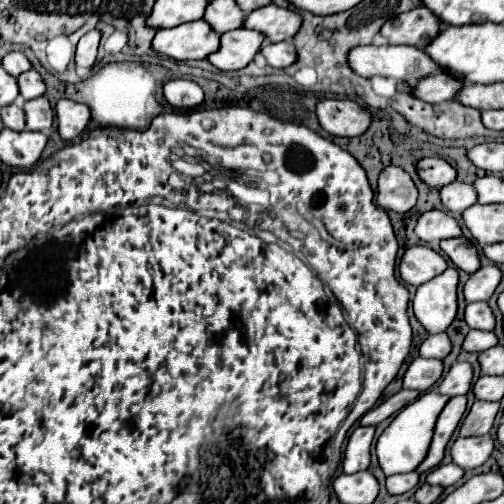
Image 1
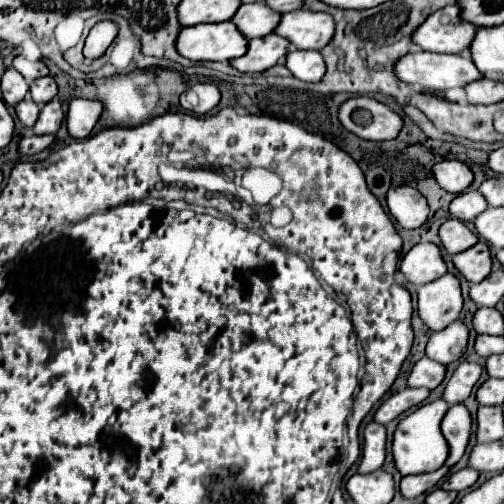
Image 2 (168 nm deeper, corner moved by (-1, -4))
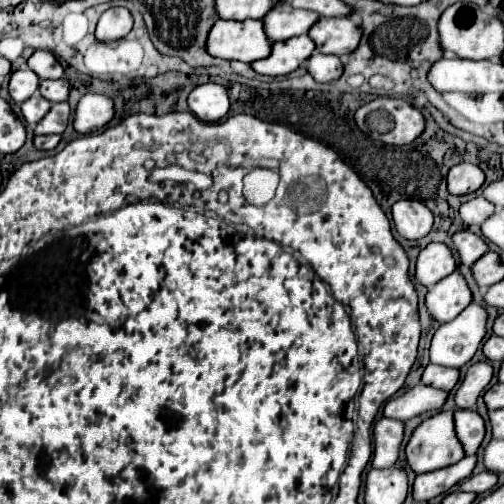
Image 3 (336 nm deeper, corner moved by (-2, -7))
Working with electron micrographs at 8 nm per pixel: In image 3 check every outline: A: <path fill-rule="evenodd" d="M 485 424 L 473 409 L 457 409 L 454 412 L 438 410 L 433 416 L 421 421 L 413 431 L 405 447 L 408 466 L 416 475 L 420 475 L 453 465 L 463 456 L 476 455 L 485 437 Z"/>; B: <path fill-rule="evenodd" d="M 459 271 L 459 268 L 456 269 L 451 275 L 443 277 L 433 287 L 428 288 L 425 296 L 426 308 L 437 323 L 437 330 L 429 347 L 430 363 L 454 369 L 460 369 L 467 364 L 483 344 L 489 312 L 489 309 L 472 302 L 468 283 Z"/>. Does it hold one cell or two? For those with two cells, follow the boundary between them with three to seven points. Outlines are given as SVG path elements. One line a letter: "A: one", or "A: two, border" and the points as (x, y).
A: two, border (454, 412), (454, 432), (464, 455)
B: two, border (472, 302), (451, 320), (437, 325)

